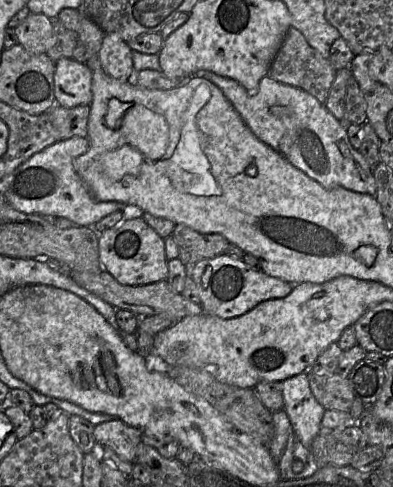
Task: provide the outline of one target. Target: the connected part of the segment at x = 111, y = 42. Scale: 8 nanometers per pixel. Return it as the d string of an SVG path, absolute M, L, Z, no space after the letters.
M106 33L99 50L101 66L109 76L127 81L135 70L132 58L133 50L128 43L115 33Z

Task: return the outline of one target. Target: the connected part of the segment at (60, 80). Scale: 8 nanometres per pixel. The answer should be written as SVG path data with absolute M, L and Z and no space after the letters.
M72 58L55 62L54 90L56 104L66 108L90 105L92 102L92 71L86 63Z

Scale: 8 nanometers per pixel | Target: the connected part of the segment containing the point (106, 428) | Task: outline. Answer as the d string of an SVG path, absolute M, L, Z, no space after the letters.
M115 419L97 424L94 428L97 445L109 448L123 461L134 463L137 449L142 442L142 432Z

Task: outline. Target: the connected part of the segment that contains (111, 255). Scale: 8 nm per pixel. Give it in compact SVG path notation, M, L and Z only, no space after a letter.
M139 217L99 233L99 257L103 269L124 285L151 284L166 280L168 276L164 239Z

